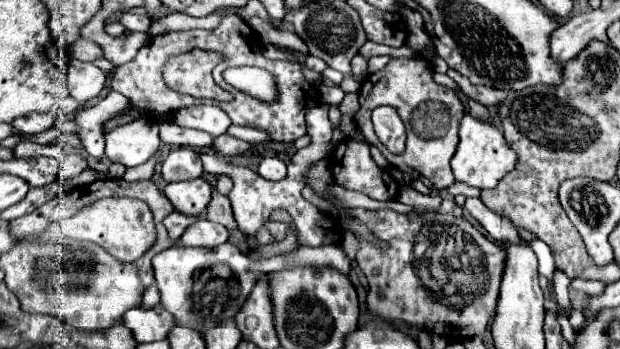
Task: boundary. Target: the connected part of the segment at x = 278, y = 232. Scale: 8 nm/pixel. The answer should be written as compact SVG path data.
M267 219L265 227L269 229L269 233L271 233L271 237L273 237L275 243L279 243L279 241L283 241L283 239L287 237L287 225L285 225L285 223L279 223L279 221L271 221L271 219Z

